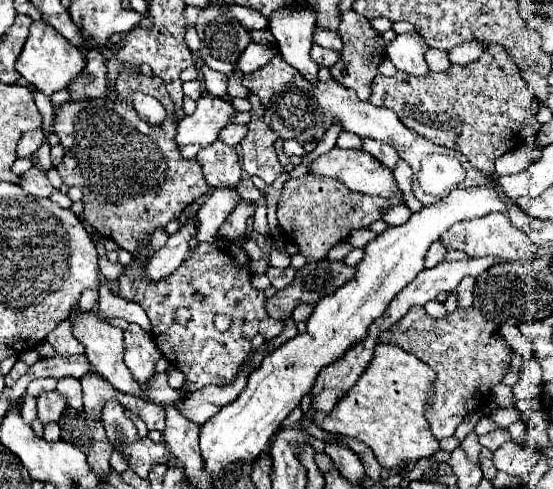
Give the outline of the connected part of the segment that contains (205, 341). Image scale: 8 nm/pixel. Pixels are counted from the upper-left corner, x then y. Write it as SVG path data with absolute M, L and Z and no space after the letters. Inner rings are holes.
M227 239L201 243L191 259L185 259L173 275L159 283L145 281L145 265L147 261L129 265L127 273L119 279L119 297L135 299L143 307L153 325L151 335L159 351L171 367L185 373L185 389L197 391L205 385L225 385L225 381L233 381L237 369L251 353L251 339L259 333L259 321L267 317L265 295L251 285L247 253ZM217 313L227 313L233 319L227 333L219 333L213 327Z

